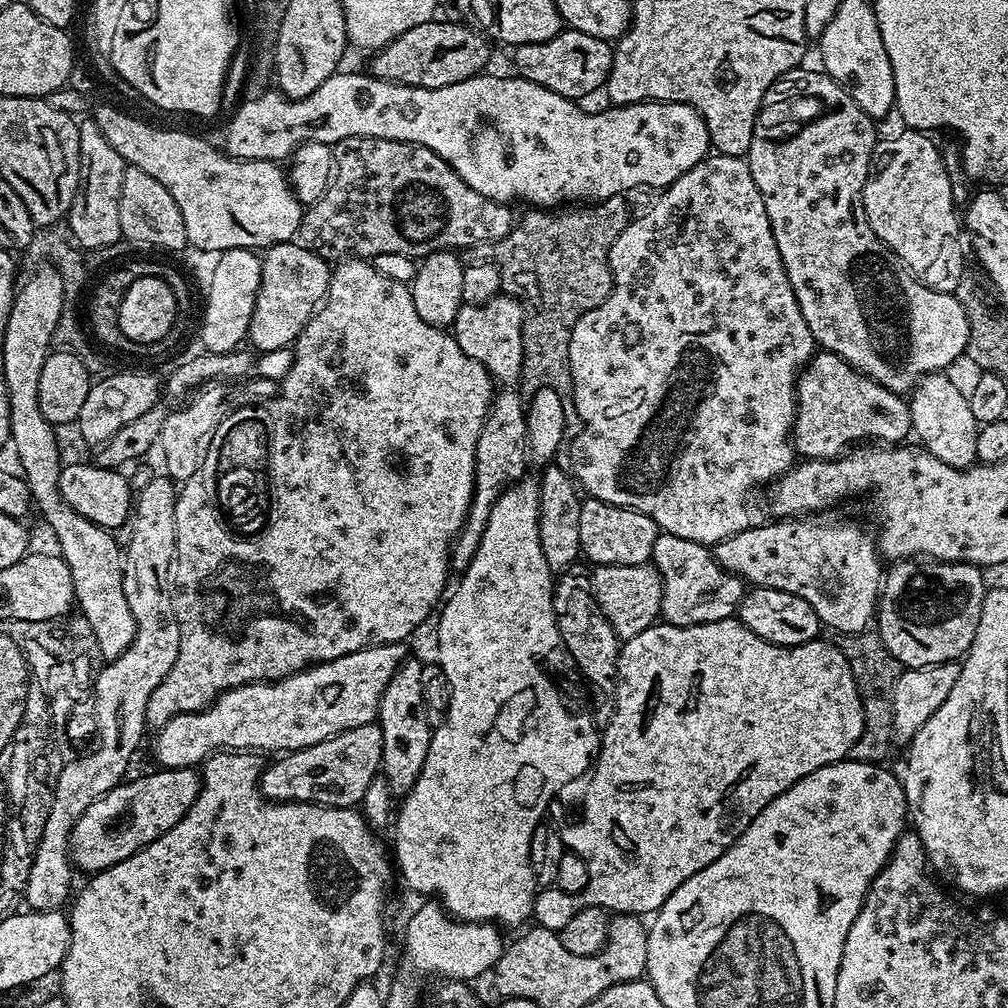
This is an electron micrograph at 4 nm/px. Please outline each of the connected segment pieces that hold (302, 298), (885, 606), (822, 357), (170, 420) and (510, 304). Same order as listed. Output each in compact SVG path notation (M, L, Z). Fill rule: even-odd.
M289 242L272 245L261 259L261 282L249 322L247 343L252 343L251 347L257 353L295 345L300 331L308 325L309 318L327 296L331 277L329 261L311 255L303 244Z
M931 558L925 559L923 562L917 562L915 559L897 560L889 568L892 569L889 572L887 569L882 576L880 598L874 617L874 624L878 629L880 641L884 643L886 650L890 650L890 654L894 654L894 658L898 658L898 662L904 668L925 668L931 664L941 664L951 660L959 661L967 653L970 642L974 642L974 634L978 630L978 618L982 614L982 602L986 591L984 576L980 573L983 571L975 564L962 564L950 560L933 560Z
M817 351L796 377L796 420L790 437L795 455L806 460L834 460L845 450L867 440L888 446L907 441L912 432L908 405L909 401L901 393L892 392L878 381L871 380L838 354Z
M209 381L203 385L186 403L186 406L171 412L164 418L158 446L164 454L165 473L176 482L189 480L198 469L204 467L205 458L211 451L212 438L224 416L222 410L230 394L225 381Z
M501 294L481 304L461 303L456 320L450 326L450 332L465 354L474 358L474 362L482 362L482 366L492 375L497 385L519 385L522 380L520 371L524 365L523 325L523 304L511 294Z

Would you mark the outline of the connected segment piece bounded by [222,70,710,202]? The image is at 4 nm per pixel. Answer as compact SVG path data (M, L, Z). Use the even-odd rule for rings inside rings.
M337 70L314 94L306 94L306 98L291 100L279 90L264 92L261 96L252 96L244 105L241 103L235 109L232 121L224 132L223 151L239 160L271 160L273 162L284 162L293 155L296 149L310 142L334 145L342 138L354 138L355 136L369 136L370 138L386 138L397 140L407 144L417 144L423 148L429 148L434 154L438 154L450 165L456 173L478 194L482 194L491 200L501 202L523 202L524 194L518 194L518 188L617 188L620 193L626 193L631 187L640 187L649 184L657 190L663 190L673 184L686 170L698 166L705 156L710 152L710 137L706 122L695 108L688 104L673 104L671 100L644 100L640 104L621 104L619 106L608 106L605 112L583 112L575 99L558 94L546 86L538 86L538 82L530 82L521 76L509 74L509 76L488 76L481 74L471 76L462 82L454 82L450 86L441 88L419 88L409 84L391 84L389 80L380 80L377 76L360 72L344 72Z

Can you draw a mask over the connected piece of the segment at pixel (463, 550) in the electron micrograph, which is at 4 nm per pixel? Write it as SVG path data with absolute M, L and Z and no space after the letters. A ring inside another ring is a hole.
M504 388L492 397L492 407L488 410L488 417L484 419L484 425L478 438L476 447L476 481L474 482L474 494L472 505L468 511L468 519L465 520L460 533L450 545L450 564L453 569L463 570L468 567L478 550L478 542L482 530L488 521L490 510L501 492L509 484L521 479L525 475L524 456L526 460L526 441L528 438L528 422L526 408L520 404L520 396L512 388Z

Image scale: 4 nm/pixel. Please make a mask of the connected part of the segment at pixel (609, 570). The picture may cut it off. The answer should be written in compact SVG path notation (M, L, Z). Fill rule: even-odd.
M651 562L634 566L601 564L591 570L593 571L590 572L591 594L621 641L642 634L642 630L657 623L662 604L662 578L655 564Z

